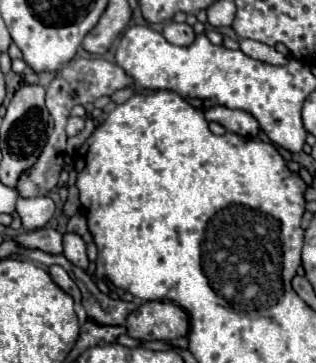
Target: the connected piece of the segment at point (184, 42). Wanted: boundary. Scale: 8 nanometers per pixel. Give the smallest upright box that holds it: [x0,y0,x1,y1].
[163,22,195,46]

